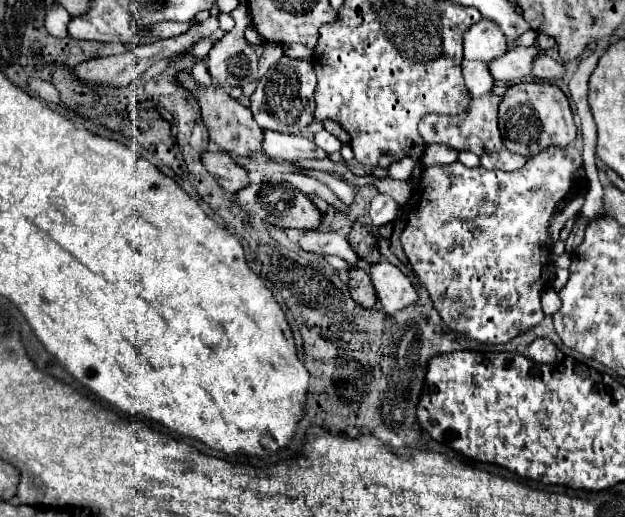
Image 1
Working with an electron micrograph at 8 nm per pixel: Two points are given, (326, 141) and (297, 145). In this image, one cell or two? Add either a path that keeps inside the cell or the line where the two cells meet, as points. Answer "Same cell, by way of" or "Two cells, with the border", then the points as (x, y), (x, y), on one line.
Two cells, with the border (312, 136), (314, 142), (320, 148), (322, 148), (322, 150), (325, 150), (327, 152), (327, 155)

